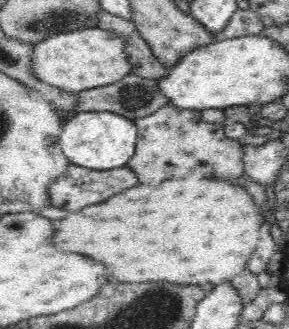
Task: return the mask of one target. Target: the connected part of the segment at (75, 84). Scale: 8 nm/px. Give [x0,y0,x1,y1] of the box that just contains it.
[30,27,130,94]

